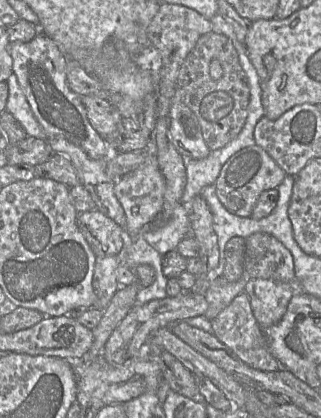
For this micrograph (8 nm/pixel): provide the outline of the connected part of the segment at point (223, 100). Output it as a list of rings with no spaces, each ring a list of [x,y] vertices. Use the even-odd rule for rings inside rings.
[[[211,31],[198,39],[180,66],[176,95],[196,116],[203,139],[211,151],[226,146],[238,136],[248,115],[250,88],[239,54],[228,37]],[[213,59],[219,60],[223,68],[222,77],[218,80],[210,76],[209,65]]]

